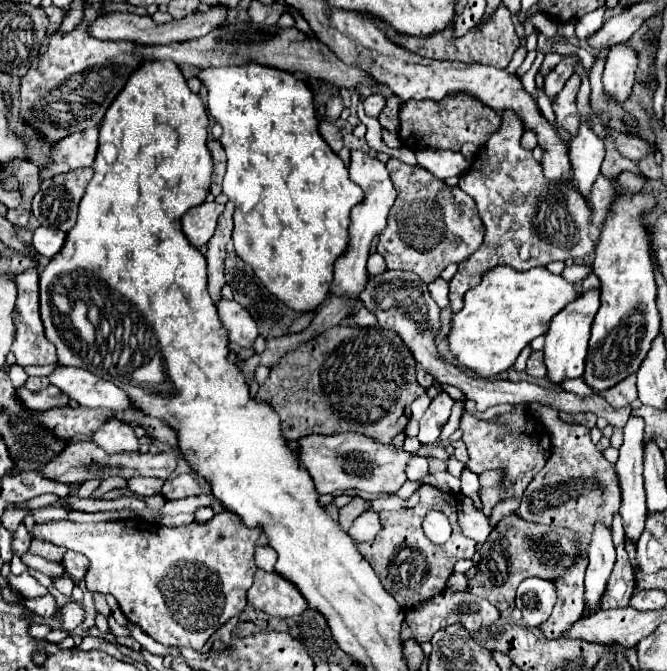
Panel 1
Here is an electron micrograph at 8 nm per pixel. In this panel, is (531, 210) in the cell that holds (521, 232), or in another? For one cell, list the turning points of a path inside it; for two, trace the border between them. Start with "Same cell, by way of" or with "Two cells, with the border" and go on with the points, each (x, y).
Same cell, by way of (521, 215)

